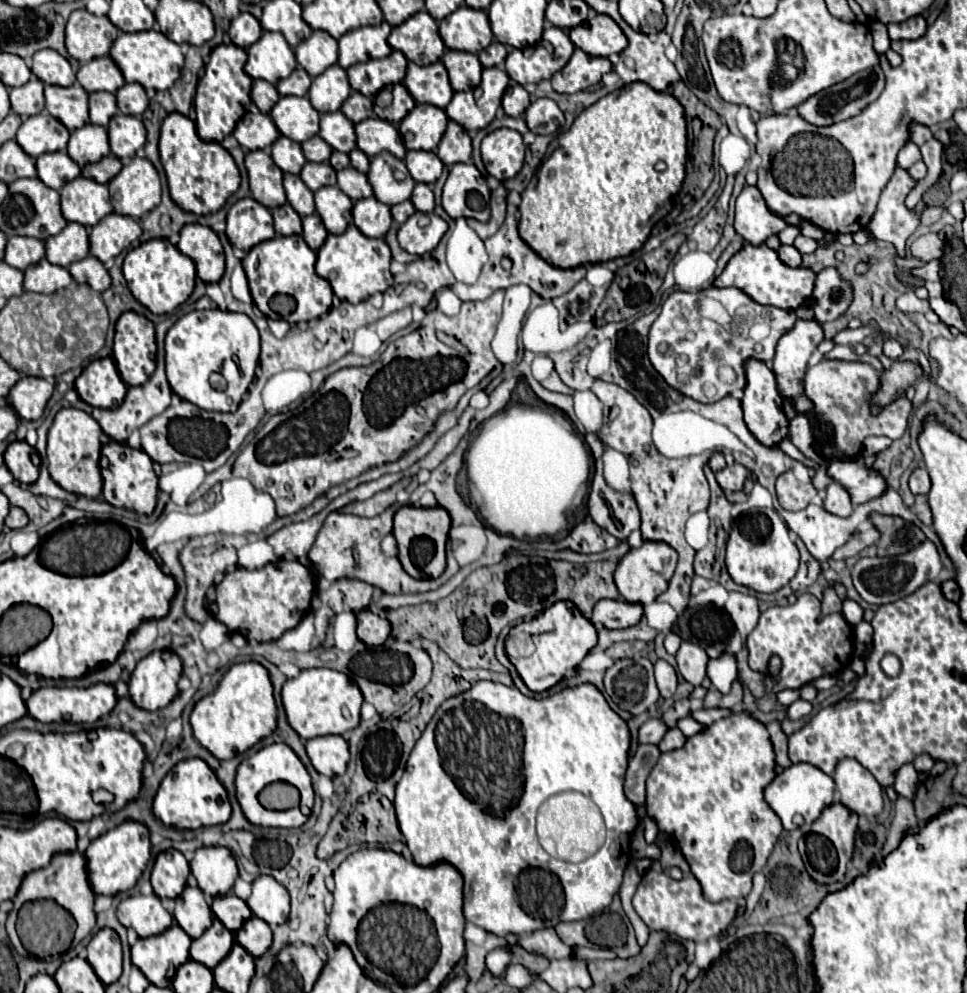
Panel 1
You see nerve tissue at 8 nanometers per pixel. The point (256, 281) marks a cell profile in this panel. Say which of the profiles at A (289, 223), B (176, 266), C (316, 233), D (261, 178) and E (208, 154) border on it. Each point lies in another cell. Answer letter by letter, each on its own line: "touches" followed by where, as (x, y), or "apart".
A: touches (291, 234)
B: apart
C: touches (306, 244)
D: apart
E: apart

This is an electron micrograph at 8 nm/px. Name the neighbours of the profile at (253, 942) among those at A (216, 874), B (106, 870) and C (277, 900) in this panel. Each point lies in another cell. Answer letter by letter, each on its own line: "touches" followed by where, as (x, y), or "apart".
A: apart
B: apart
C: touches (263, 920)

